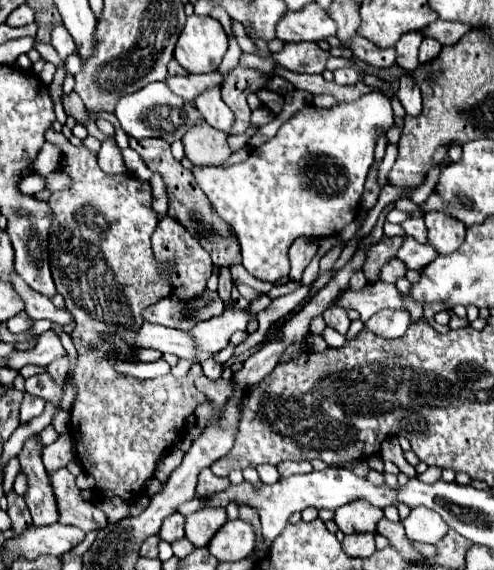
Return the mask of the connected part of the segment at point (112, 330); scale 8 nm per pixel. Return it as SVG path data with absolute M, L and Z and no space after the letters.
M48 131L46 141L56 143L62 153L68 157L64 171L74 179L72 189L52 193L48 205L56 215L56 223L52 225L50 235L50 269L56 283L58 293L66 299L66 309L76 319L76 329L72 331L72 341L78 351L76 367L66 375L66 383L72 383L76 389L76 397L72 403L72 421L70 433L76 443L76 455L82 463L82 469L92 475L95 488L104 497L120 497L130 501L142 493L144 483L152 477L156 463L164 453L168 453L178 437L184 435L186 419L194 413L194 409L204 403L204 395L194 387L194 377L200 375L200 365L192 365L186 377L176 379L156 377L156 379L136 379L116 371L116 363L138 363L134 353L136 345L124 343L120 337L122 331L138 331L146 321L142 311L156 301L172 295L170 275L174 267L168 261L158 261L152 251L150 237L158 225L158 215L152 211L152 191L148 181L140 181L134 175L108 175L98 167L96 153L86 147L74 147L62 133Z

